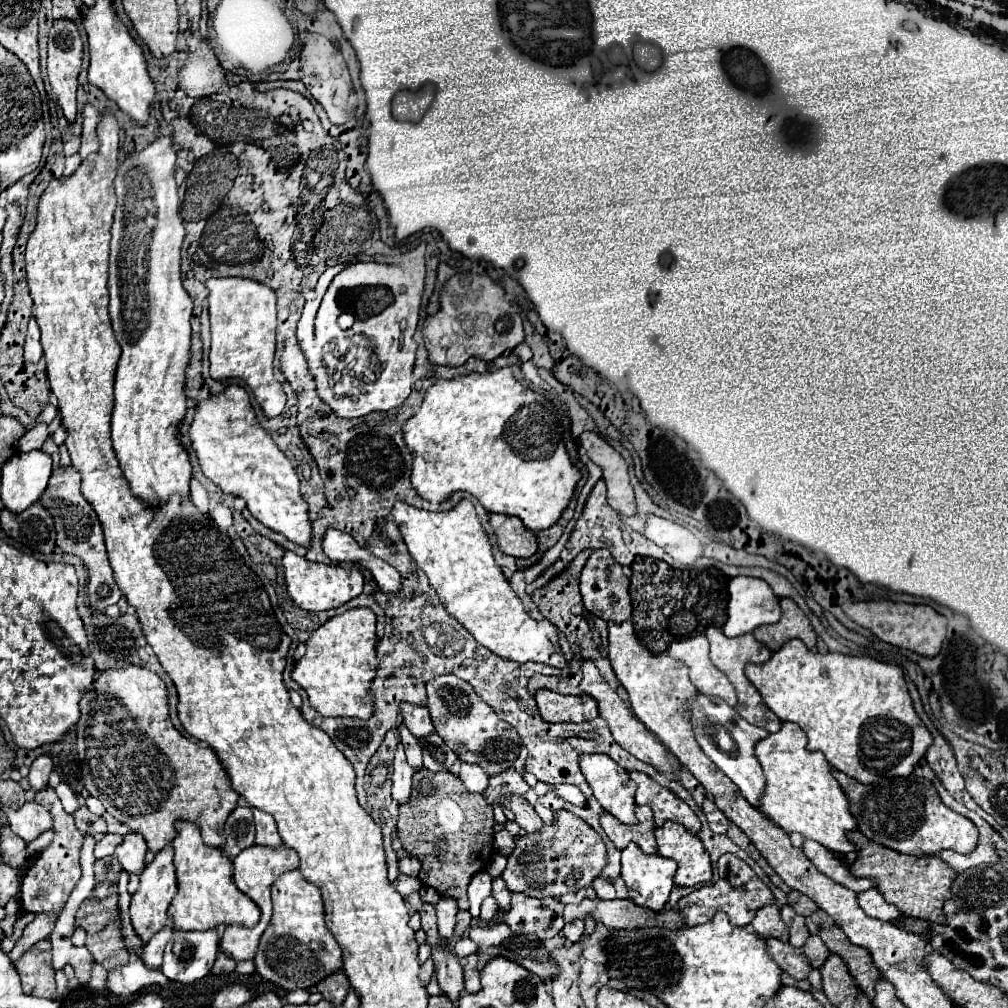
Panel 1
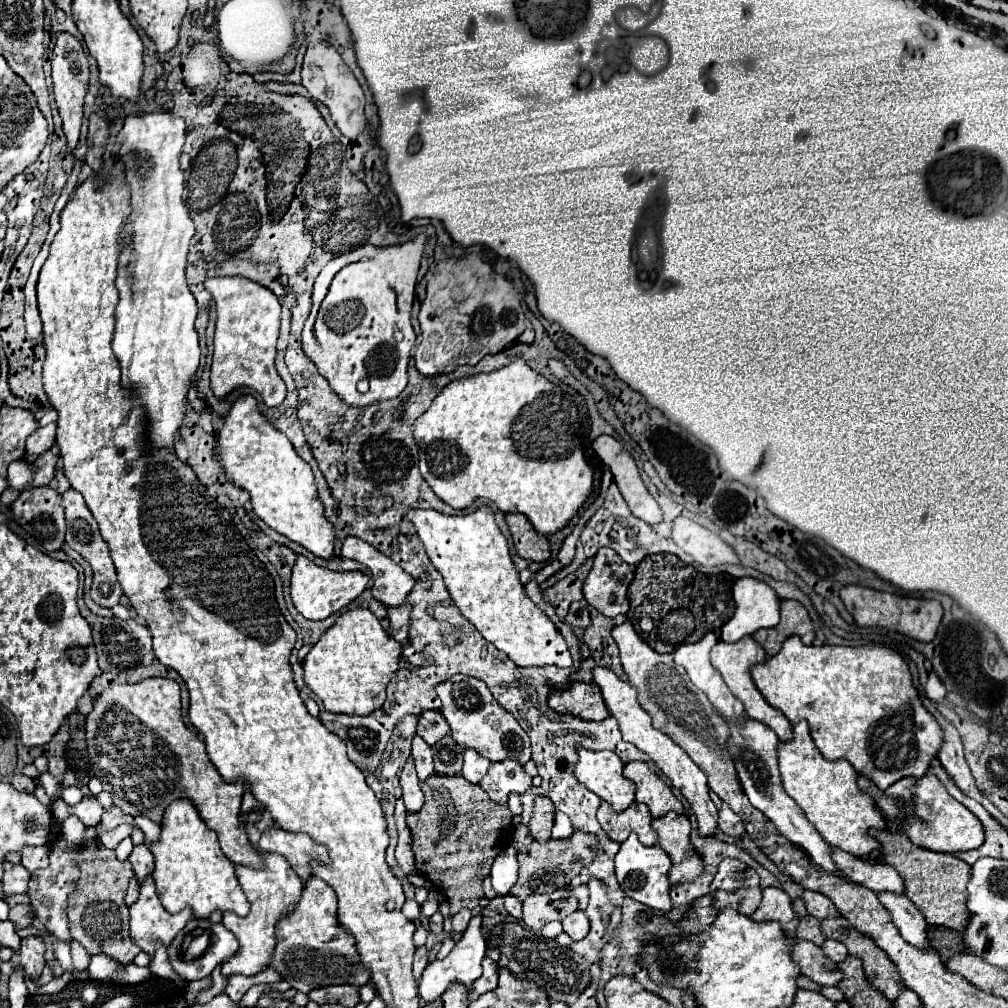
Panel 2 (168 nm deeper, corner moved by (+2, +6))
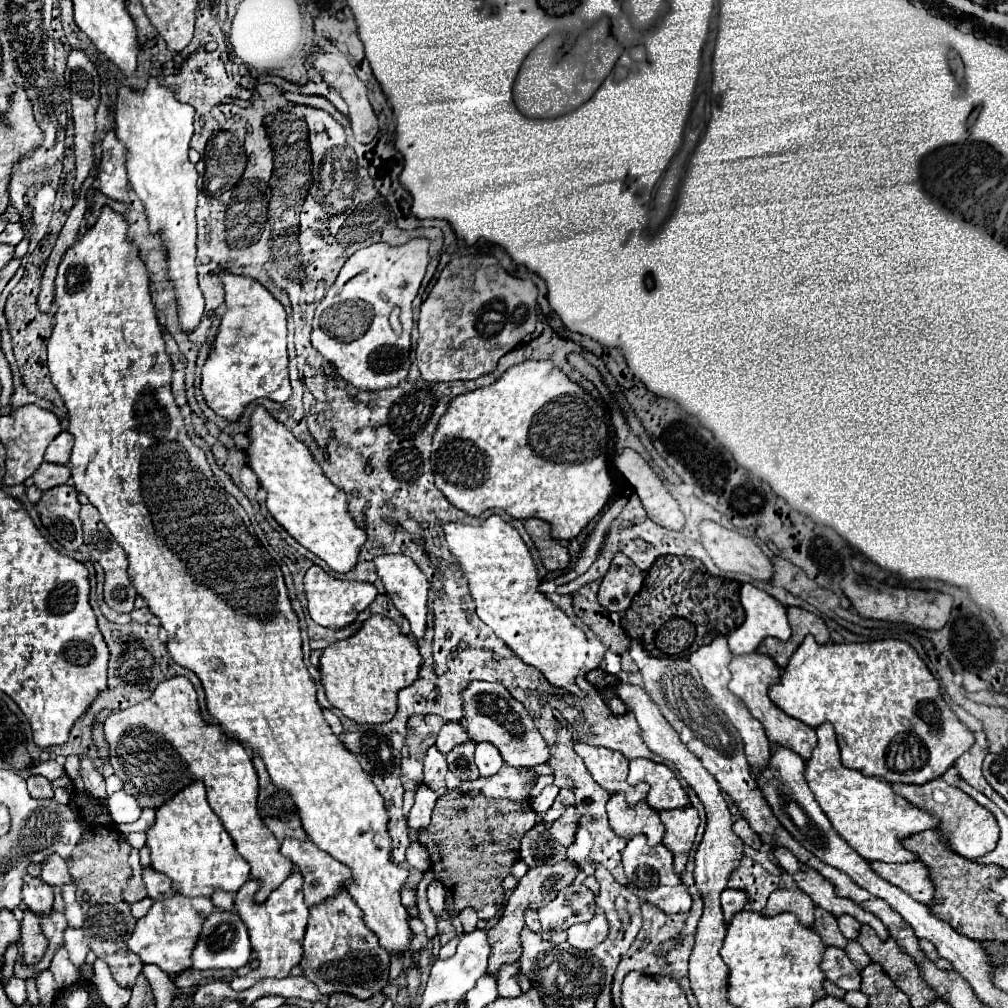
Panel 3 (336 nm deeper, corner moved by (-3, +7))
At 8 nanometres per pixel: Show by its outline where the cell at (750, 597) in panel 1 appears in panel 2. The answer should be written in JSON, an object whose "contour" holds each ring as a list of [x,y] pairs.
{"contour":[[[741,577],[733,585],[733,617],[721,625],[723,641],[739,641],[761,627],[775,627],[779,623],[779,597],[763,581]]]}

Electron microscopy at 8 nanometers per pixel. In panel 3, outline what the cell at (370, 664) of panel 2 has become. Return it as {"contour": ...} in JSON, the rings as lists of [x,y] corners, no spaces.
{"contour":[[[374,614],[360,632],[328,646],[320,658],[320,674],[326,698],[346,718],[362,724],[384,724],[396,714],[398,692],[418,680],[422,656],[416,640],[400,632],[400,626],[384,614]]]}

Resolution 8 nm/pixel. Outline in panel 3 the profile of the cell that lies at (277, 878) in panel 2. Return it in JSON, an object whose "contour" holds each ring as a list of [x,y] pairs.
{"contour":[[[292,872],[290,878],[286,878],[264,904],[256,904],[252,900],[254,892],[258,890],[258,884],[254,880],[248,880],[236,894],[236,908],[238,916],[244,920],[250,932],[252,948],[258,956],[258,968],[252,970],[246,976],[236,976],[230,980],[224,980],[232,986],[232,990],[242,992],[252,988],[256,982],[264,978],[286,978],[294,966],[300,964],[302,960],[302,938],[306,932],[308,924],[308,908],[304,904],[304,894],[302,894],[302,876],[300,872]]]}

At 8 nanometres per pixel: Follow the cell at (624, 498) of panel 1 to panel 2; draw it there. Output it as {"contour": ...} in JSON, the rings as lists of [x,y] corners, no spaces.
{"contour":[[[599,435],[593,441],[593,451],[599,455],[599,459],[611,469],[613,481],[621,489],[621,495],[625,497],[625,503],[629,505],[629,511],[647,521],[647,523],[659,523],[661,511],[655,503],[655,499],[645,489],[637,465],[629,451],[611,435]]]}

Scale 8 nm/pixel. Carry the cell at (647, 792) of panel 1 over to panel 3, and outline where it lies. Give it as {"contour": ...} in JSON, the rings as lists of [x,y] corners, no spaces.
{"contour":[[[634,758],[634,760],[630,760],[628,782],[630,784],[638,784],[638,782],[650,784],[650,792],[646,796],[646,802],[654,810],[684,808],[690,804],[674,770],[670,770],[666,764],[656,764],[646,758]]]}

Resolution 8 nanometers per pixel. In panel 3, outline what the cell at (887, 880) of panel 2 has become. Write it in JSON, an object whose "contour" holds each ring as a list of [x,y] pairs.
{"contour":[[[870,862],[870,866],[884,880],[908,892],[914,900],[920,900],[926,904],[934,900],[934,882],[930,880],[930,872],[922,862],[904,862],[904,864]]]}

